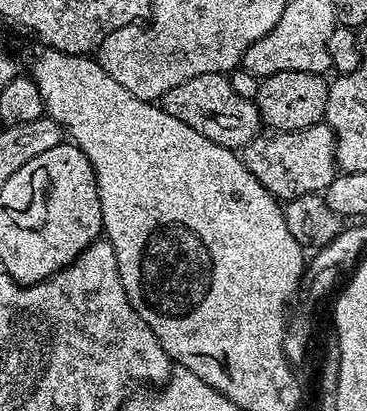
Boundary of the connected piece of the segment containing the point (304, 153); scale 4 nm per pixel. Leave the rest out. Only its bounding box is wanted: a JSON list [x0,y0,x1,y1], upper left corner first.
[243,124,339,203]

